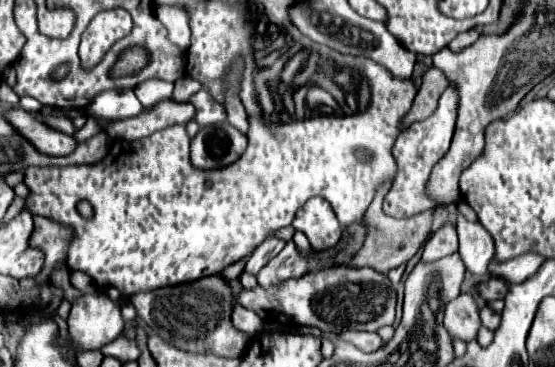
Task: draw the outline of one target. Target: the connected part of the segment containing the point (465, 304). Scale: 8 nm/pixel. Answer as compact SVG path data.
M460 294L452 302L444 306L444 326L452 338L460 338L470 342L476 338L482 322L480 322L480 306L476 304L472 294Z

